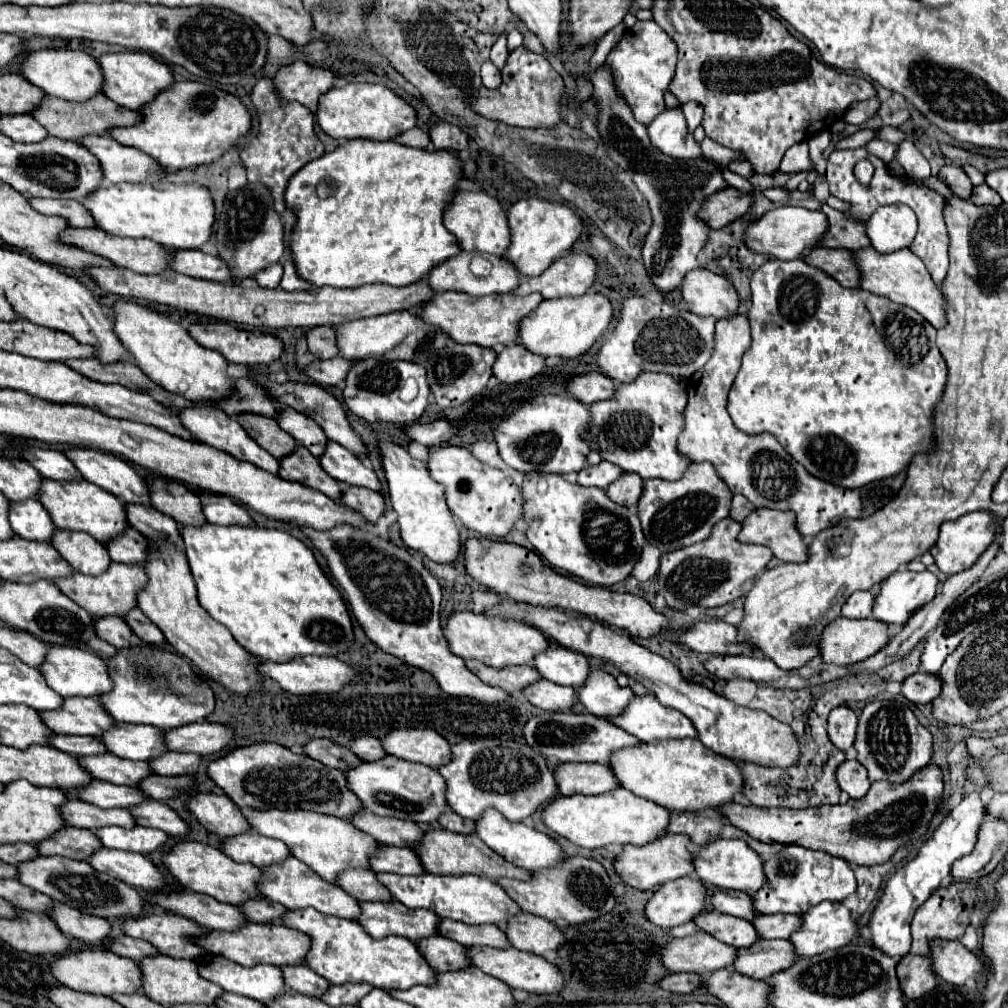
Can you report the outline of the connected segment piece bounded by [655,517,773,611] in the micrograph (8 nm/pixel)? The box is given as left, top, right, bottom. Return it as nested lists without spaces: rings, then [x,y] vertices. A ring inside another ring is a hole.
[[[731,517],[719,521],[711,535],[691,547],[681,547],[661,555],[657,571],[657,593],[665,597],[667,605],[675,611],[685,611],[691,605],[697,607],[721,607],[735,601],[741,595],[741,585],[751,581],[769,563],[771,549],[759,545],[745,545],[737,541],[739,523]]]

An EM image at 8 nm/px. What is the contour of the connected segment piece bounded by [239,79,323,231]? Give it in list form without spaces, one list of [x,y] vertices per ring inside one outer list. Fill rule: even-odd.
[[[259,79],[255,83],[255,87],[251,91],[251,103],[257,111],[259,133],[253,141],[243,145],[243,151],[239,155],[241,155],[243,167],[247,171],[249,183],[263,183],[271,191],[273,207],[279,213],[279,217],[283,217],[281,219],[283,229],[291,231],[291,223],[295,223],[295,215],[291,215],[291,211],[287,211],[287,207],[283,203],[283,191],[293,173],[297,173],[303,165],[307,165],[309,161],[323,155],[323,143],[317,139],[317,135],[313,131],[313,125],[315,125],[313,113],[299,103],[281,103],[281,99],[275,97],[275,93],[273,93],[271,79]]]

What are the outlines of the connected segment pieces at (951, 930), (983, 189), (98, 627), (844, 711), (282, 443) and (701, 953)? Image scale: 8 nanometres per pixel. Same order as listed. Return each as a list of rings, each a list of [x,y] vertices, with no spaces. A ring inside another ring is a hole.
[[[953,881],[949,887],[935,889],[931,893],[931,899],[927,899],[927,903],[915,911],[915,917],[911,921],[911,953],[929,955],[929,939],[959,939],[969,925],[969,913],[973,911],[975,901],[977,887],[971,883]]]
[[[985,183],[973,187],[971,201],[973,201],[975,205],[999,205],[999,203],[1003,203],[1001,197],[999,197],[999,193],[993,191],[991,187],[987,187]]]
[[[105,615],[105,617],[93,617],[93,627],[95,633],[105,639],[107,643],[111,643],[113,647],[127,647],[129,645],[129,637],[131,637],[131,629],[123,623],[121,617],[115,615]]]
[[[835,707],[829,715],[829,739],[831,743],[841,749],[849,751],[849,747],[855,741],[855,731],[857,731],[857,717],[849,707]]]
[[[241,413],[235,419],[249,433],[249,437],[255,439],[255,443],[259,443],[275,459],[283,459],[283,457],[291,455],[297,447],[297,441],[289,433],[285,433],[279,427],[279,423],[271,417],[263,417],[263,415],[255,415],[255,413]]]
[[[699,931],[695,935],[687,935],[683,939],[669,939],[661,949],[661,965],[671,971],[671,973],[681,973],[681,971],[689,971],[689,973],[697,973],[697,975],[709,975],[709,971],[717,971],[717,969],[725,969],[731,967],[731,959],[735,959],[735,947],[719,943],[715,937]]]

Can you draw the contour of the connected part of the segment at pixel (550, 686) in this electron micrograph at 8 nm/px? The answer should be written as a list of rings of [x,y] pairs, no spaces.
[[[539,679],[523,689],[523,697],[545,711],[569,711],[571,705],[577,701],[575,689],[565,685],[555,685],[547,679]]]

